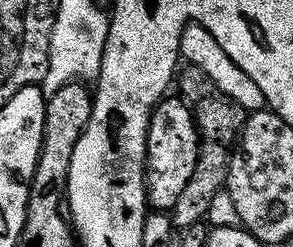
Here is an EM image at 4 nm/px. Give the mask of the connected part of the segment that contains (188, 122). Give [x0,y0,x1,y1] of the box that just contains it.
[146,97,199,211]

